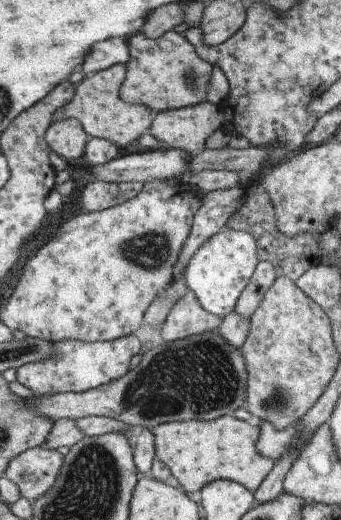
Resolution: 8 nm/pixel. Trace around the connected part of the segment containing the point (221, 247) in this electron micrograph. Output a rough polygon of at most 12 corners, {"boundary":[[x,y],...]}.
{"boundary":[[224,227],[183,269],[187,291],[223,318],[254,273],[246,232]]}

